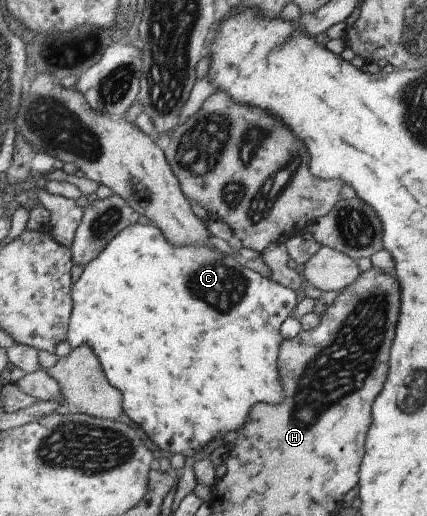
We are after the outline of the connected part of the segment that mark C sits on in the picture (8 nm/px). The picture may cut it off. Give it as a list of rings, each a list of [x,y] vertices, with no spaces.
[[[153,222],[148,225],[138,224],[127,228],[121,236],[117,236],[99,258],[95,258],[89,266],[86,266],[84,273],[75,283],[73,295],[74,315],[68,338],[72,348],[89,344],[95,350],[104,364],[109,382],[123,392],[126,414],[144,430],[161,451],[172,454],[182,453],[189,458],[202,451],[219,436],[225,435],[225,440],[228,442],[235,432],[245,428],[257,404],[264,402],[264,404],[279,406],[287,400],[287,388],[279,366],[282,344],[285,340],[285,336],[281,337],[281,328],[299,306],[299,296],[295,290],[287,288],[285,284],[272,280],[271,276],[250,269],[243,258],[229,256],[216,247],[175,246],[171,244],[159,225]]]

